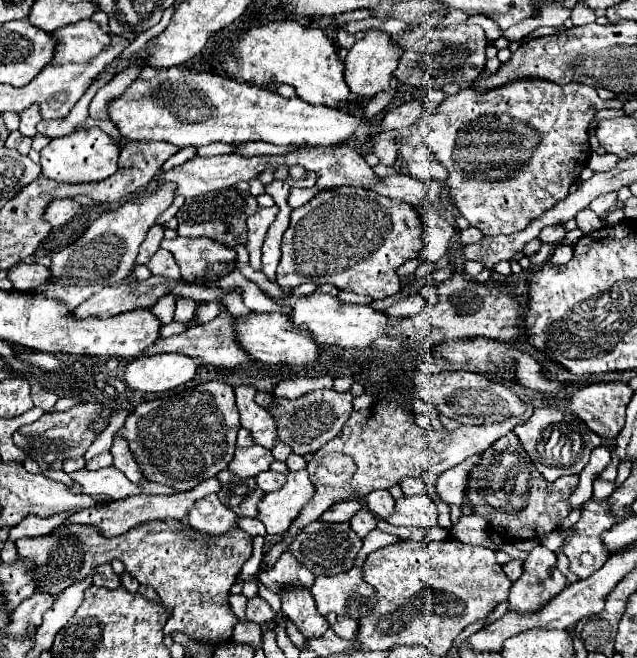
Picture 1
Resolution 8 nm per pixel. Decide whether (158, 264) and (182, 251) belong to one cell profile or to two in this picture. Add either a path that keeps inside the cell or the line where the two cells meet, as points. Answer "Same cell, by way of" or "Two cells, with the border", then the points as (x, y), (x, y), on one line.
Two cells, with the border (160, 248), (170, 251), (173, 254), (174, 260), (176, 260), (177, 265), (180, 267), (181, 281)

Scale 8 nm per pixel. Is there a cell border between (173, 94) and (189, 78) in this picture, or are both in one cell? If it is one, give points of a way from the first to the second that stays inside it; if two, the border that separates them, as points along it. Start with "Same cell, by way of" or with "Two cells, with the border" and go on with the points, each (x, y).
Same cell, by way of (185, 88)

